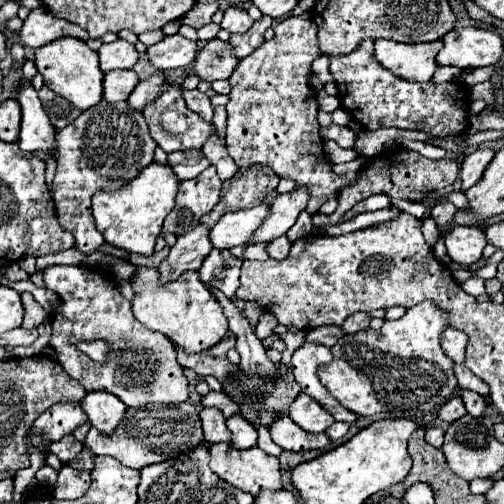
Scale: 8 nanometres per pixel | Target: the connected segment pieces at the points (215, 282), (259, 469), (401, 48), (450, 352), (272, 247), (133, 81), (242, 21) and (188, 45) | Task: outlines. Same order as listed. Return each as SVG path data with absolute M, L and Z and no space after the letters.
M212 249L198 269L198 275L206 285L220 289L226 297L232 297L240 285L240 267L242 259L234 257L228 249Z
M216 443L216 445L210 447L210 457L212 457L210 459L210 469L220 479L224 479L226 483L230 483L230 485L254 495L254 497L258 497L258 493L264 491L264 489L270 489L270 491L280 491L282 489L282 471L280 471L278 459L264 453L258 447L238 451L228 443Z
M376 39L374 55L396 77L408 81L430 81L438 63L434 57L442 47L442 39L430 43L398 43L390 39Z
M446 329L444 337L442 337L442 349L444 353L454 361L454 363L464 363L464 353L466 353L466 345L468 345L468 337L462 335L462 331L458 329Z
M286 235L276 237L276 239L270 241L270 245L268 245L268 255L270 255L272 259L284 259L284 257L288 255L290 247L292 247L292 243L286 239Z
M110 71L104 75L104 99L114 101L126 101L128 95L138 85L138 75L134 71Z
M232 5L224 11L224 19L222 19L220 25L224 29L228 29L230 33L244 33L252 27L252 23L254 23L254 19L246 13L246 9Z
M180 33L172 37L164 37L160 43L148 47L150 63L156 69L178 69L178 67L190 67L194 63L194 57L198 53L198 45Z

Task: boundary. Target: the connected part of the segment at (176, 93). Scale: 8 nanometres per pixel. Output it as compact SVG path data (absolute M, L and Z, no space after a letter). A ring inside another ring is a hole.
M168 87L154 103L150 103L142 111L142 115L148 123L150 135L166 153L182 151L182 149L202 149L202 145L210 139L210 133L212 133L212 125L186 107L178 87Z

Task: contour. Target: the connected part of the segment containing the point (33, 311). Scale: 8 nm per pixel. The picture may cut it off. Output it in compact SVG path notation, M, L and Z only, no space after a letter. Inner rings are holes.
M22 293L22 305L26 309L26 315L24 315L24 323L22 323L22 329L34 329L38 327L44 317L48 315L32 297L32 293Z

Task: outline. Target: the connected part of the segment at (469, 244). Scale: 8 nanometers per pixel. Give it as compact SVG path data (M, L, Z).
M466 225L454 227L450 233L446 233L444 241L446 241L446 249L448 249L450 259L460 265L472 265L472 263L480 261L482 249L488 243L484 229L466 227Z

